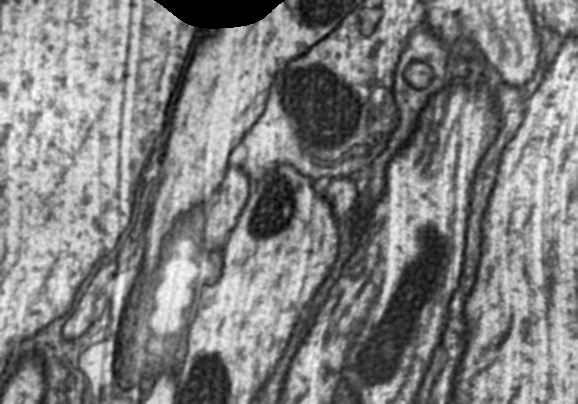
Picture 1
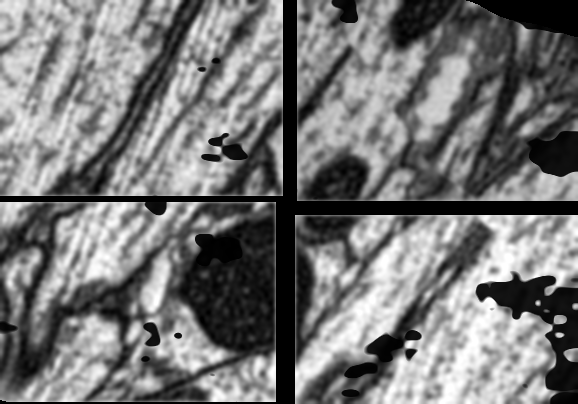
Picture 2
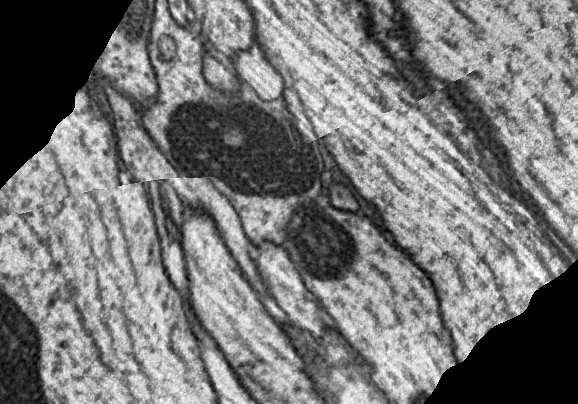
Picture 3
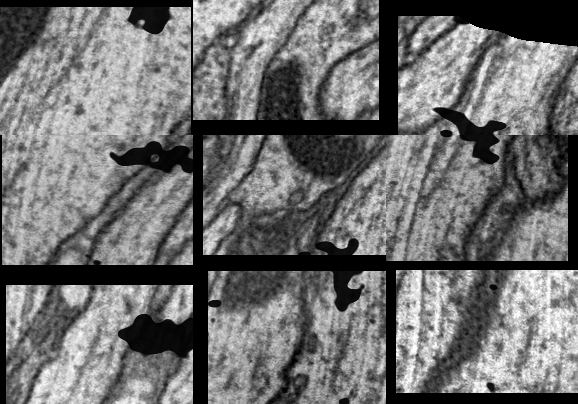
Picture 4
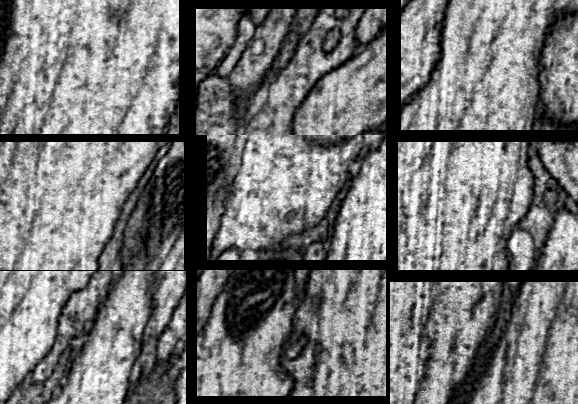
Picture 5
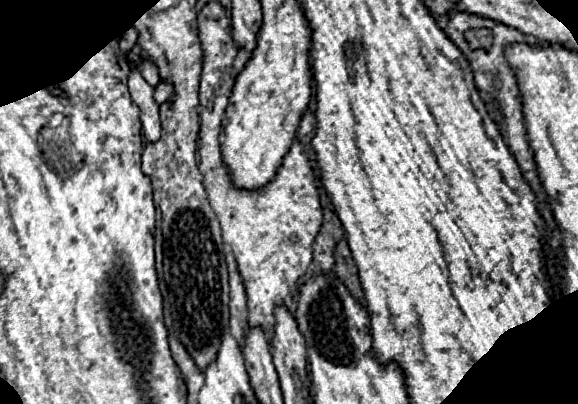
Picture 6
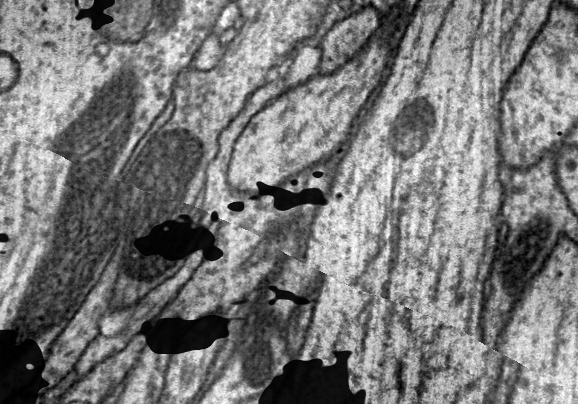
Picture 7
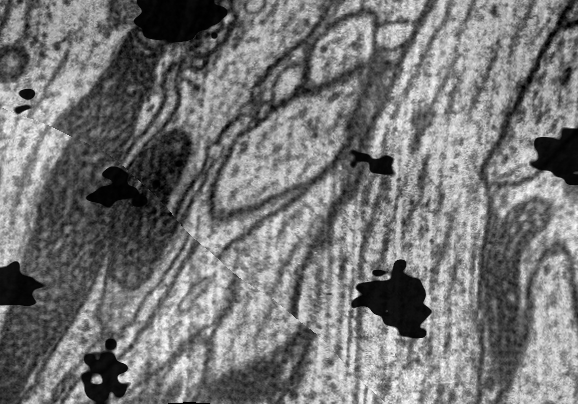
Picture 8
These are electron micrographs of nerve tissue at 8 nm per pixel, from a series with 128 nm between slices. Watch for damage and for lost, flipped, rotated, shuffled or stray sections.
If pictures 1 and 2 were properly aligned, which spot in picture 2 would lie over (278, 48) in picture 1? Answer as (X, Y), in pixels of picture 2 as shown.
(255, 365)

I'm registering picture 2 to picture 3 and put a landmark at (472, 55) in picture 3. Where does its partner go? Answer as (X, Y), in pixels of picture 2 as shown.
(79, 91)

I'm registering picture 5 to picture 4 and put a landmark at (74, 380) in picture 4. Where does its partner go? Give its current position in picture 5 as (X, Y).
(87, 391)

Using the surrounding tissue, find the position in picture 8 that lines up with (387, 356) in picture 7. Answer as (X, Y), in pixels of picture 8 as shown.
(371, 348)

